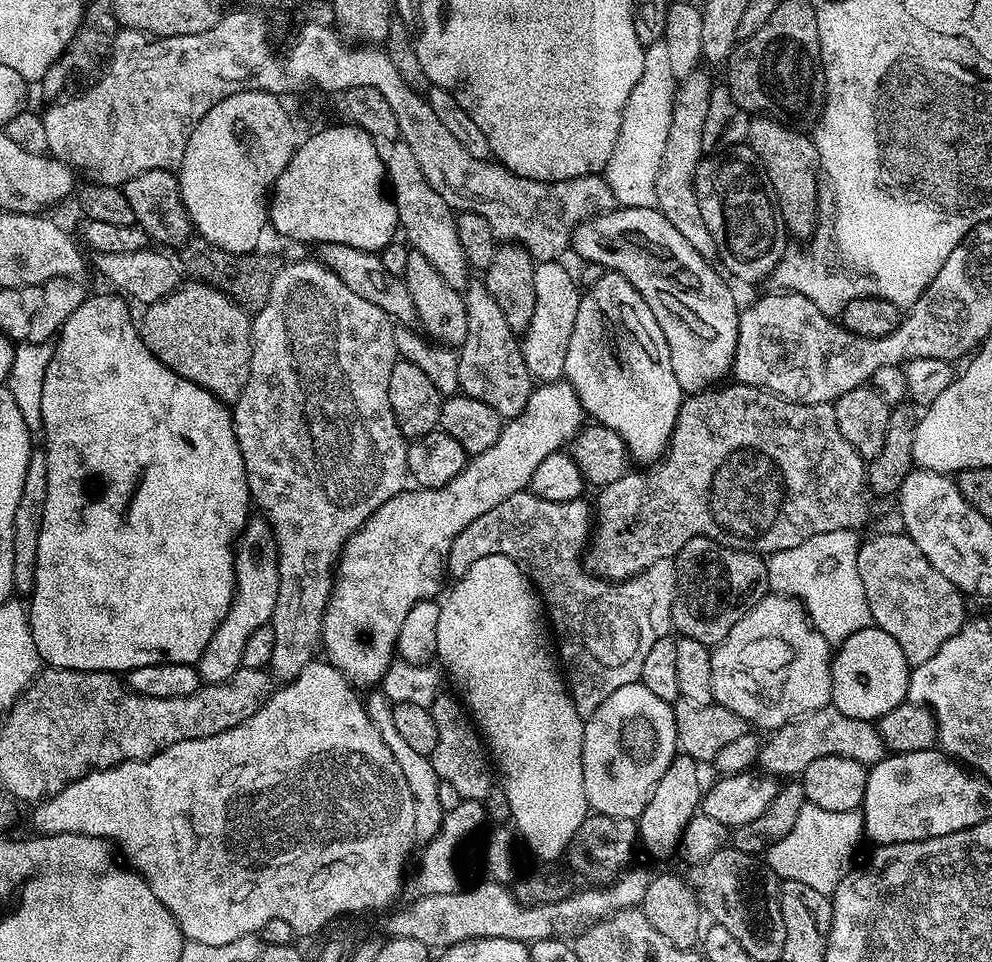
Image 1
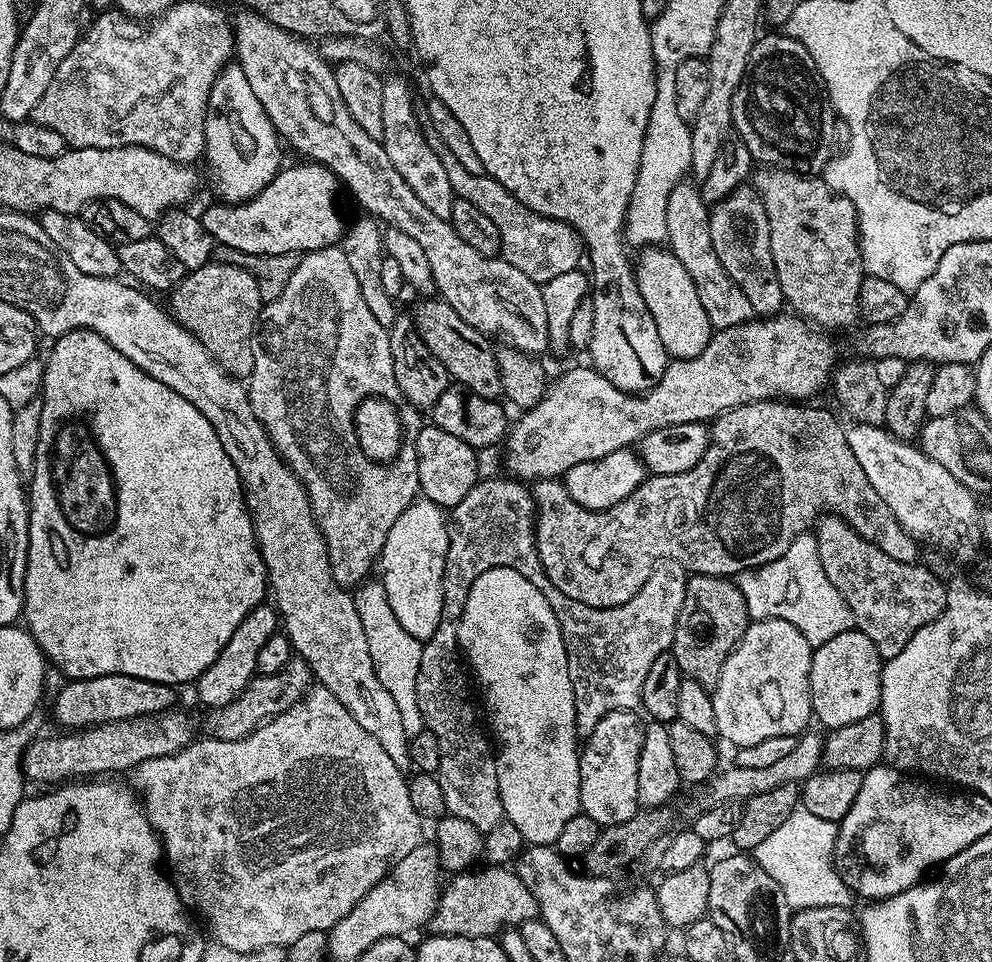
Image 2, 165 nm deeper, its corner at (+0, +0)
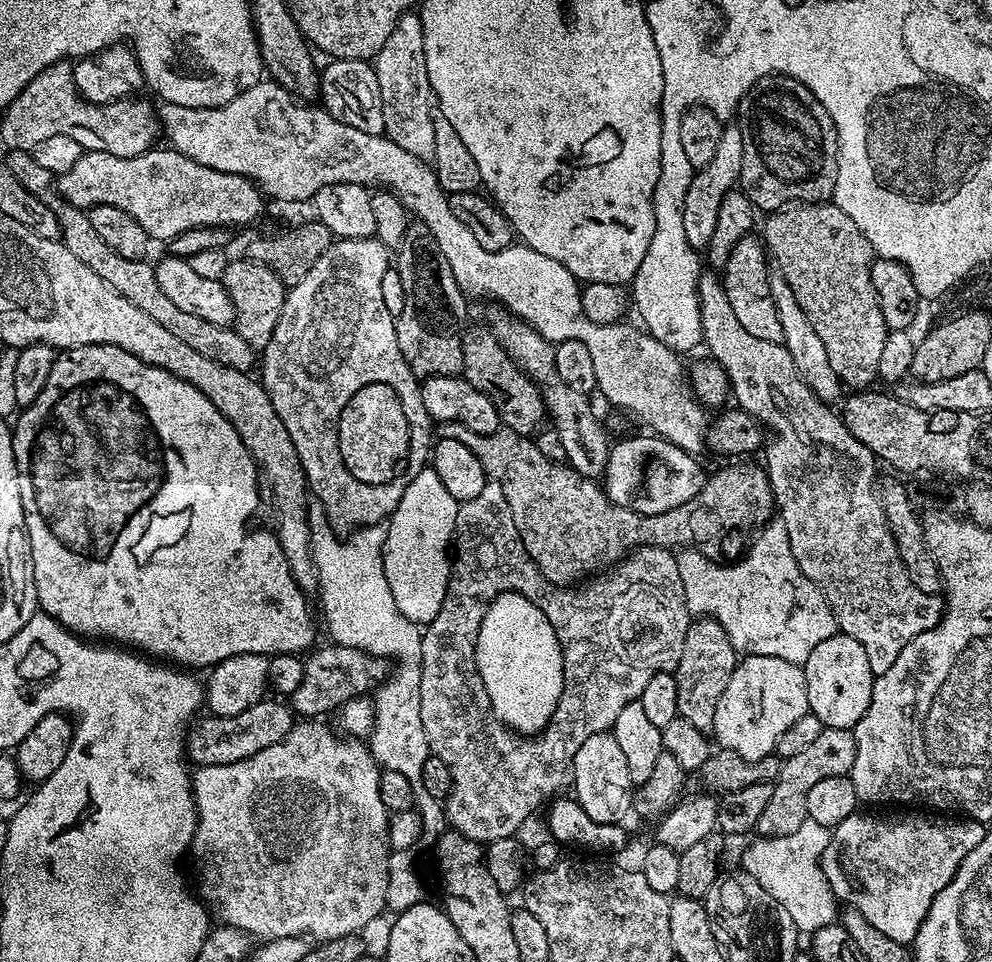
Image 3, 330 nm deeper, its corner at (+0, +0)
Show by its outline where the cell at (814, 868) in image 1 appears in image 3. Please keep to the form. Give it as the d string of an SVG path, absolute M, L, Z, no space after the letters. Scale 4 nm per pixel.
M805 818L802 824L798 826L798 830L794 830L785 836L753 839L752 848L748 848L744 852L743 871L749 872L758 882L758 886L770 890L770 894L774 894L774 898L778 898L778 902L782 906L786 906L786 914L790 914L790 918L794 918L797 933L811 934L817 932L822 930L822 926L833 923L837 919L836 891L830 886L830 882L820 865L820 859L831 837L831 831L826 826L818 826L818 822Z

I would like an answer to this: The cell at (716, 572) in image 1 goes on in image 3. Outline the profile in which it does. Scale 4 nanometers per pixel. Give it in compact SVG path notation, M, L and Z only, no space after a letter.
M711 618L693 619L686 630L686 646L682 646L682 658L678 658L674 673L678 686L679 715L698 726L698 730L705 734L711 733L714 710L718 710L718 702L726 690L726 682L730 682L737 663L736 647L730 642L720 623Z

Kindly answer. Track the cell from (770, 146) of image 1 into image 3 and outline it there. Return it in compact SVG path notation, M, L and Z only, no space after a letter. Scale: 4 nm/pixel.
M834 202L819 204L789 204L787 208L773 212L767 217L762 231L762 239L770 253L771 259L778 267L779 275L786 278L798 306L806 314L808 321L814 325L814 331L826 346L826 355L830 357L830 366L838 374L841 385L852 387L852 390L864 390L875 385L878 380L878 361L886 343L889 328L882 318L874 286L870 282L870 270L874 253L864 229L856 225Z

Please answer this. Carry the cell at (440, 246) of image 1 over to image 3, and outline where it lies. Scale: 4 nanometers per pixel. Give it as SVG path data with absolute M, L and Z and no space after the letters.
M415 11L405 12L402 18L398 18L398 26L394 26L390 38L386 38L386 46L382 46L382 50L374 57L374 67L378 74L378 86L382 86L384 135L398 146L402 146L406 154L414 154L414 158L431 162L434 158L434 97L430 78L426 74L422 22Z

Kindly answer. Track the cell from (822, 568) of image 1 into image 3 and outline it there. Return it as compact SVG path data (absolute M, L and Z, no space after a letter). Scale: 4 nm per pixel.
M779 518L769 520L751 541L747 551L735 562L720 563L695 550L677 551L676 561L689 613L696 618L718 621L722 630L726 630L737 653L744 656L773 656L802 666L821 642L837 635L834 614L826 598L820 593L820 588L814 582L810 582L810 578L802 574L798 562L794 562L786 526Z

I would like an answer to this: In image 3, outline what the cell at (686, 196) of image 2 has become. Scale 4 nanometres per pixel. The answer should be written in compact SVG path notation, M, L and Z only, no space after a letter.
M708 270L701 275L696 293L700 303L700 313L702 314L703 343L706 348L708 344L709 350L712 351L709 352L711 359L718 361L724 367L724 373L728 375L730 392L734 400L736 396L735 403L742 410L749 412L755 420L760 421L770 433L770 439L766 444L766 453L768 452L766 471L768 481L772 484L772 494L775 507L778 509L778 518L786 526L786 534L790 538L790 550L794 554L794 562L798 562L802 574L806 574L806 578L810 578L810 582L814 582L820 588L820 593L824 595L830 610L834 614L837 629L843 635L862 642L862 650L866 650L866 659L870 662L873 677L886 674L886 670L890 670L890 666L894 666L898 654L902 654L902 650L911 640L918 638L918 634L930 630L944 617L945 601L937 594L926 594L923 590L918 590L918 586L914 586L914 582L910 582L910 574L906 574L906 566L898 554L898 546L892 533L892 527L889 526L884 513L884 504L880 501L878 475L876 476L878 458L866 446L862 446L862 442L858 442L858 438L854 438L854 434L850 434L850 430L844 425L843 419L837 413L835 416L828 409L831 407L825 401L819 400L810 390L810 386L806 386L806 382L802 382L802 378L798 374L798 366L794 366L794 358L790 358L790 350L786 350L783 344L766 342L762 338L754 338L754 334L746 334L745 327L738 322L737 316L734 315L734 309L726 298L724 281L715 271Z

